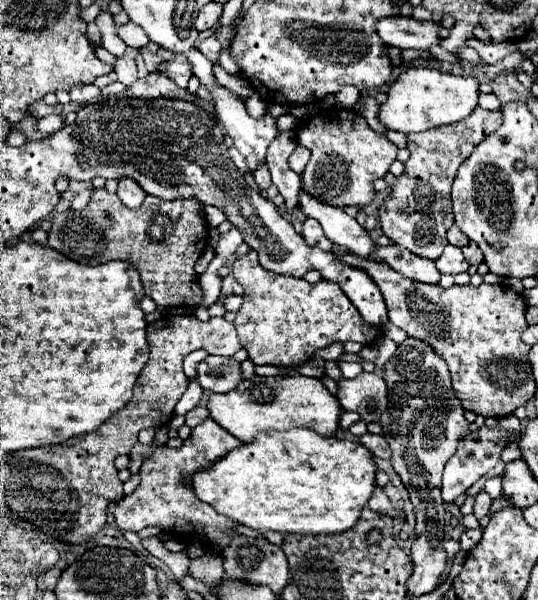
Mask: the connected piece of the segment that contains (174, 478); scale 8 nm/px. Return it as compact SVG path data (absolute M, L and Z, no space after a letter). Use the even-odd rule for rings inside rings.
M208 417L204 423L194 427L190 437L184 441L184 445L180 449L170 449L168 445L158 445L154 455L148 461L144 461L144 465L140 467L142 481L140 481L138 489L132 495L124 497L122 503L116 505L116 511L114 511L116 525L122 531L136 531L136 533L144 527L158 525L162 531L172 533L176 539L182 539L182 541L192 541L196 535L196 539L200 539L208 549L220 553L222 549L228 547L230 539L234 537L232 527L236 527L238 523L216 513L208 503L202 503L198 497L194 497L190 479L196 471L210 467L214 461L218 461L228 451L240 447L240 445L242 445L240 439L236 439L226 429L216 425L212 421L212 417ZM182 477L188 479L188 485L182 483Z

